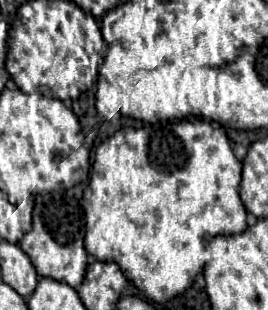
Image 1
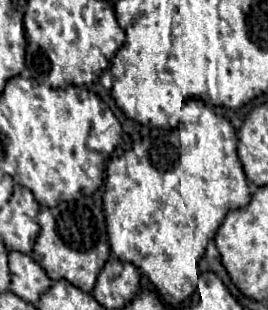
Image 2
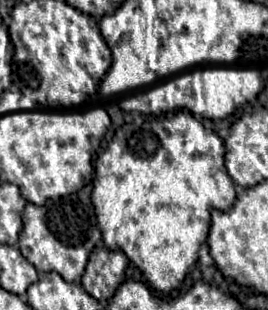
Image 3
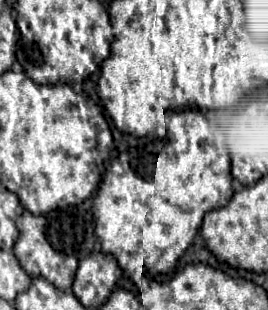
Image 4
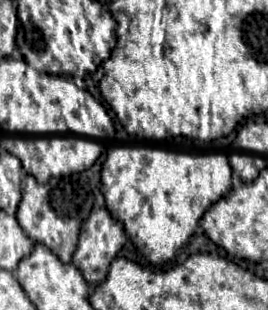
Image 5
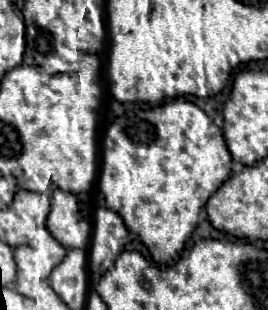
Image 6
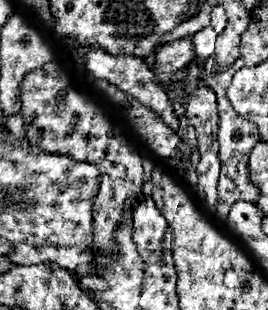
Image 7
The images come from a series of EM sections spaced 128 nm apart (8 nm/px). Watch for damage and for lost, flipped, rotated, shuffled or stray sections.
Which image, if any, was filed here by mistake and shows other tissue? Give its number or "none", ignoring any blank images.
7

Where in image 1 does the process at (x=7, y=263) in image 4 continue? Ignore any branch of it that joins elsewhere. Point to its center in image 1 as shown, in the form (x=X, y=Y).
(x=17, y=270)

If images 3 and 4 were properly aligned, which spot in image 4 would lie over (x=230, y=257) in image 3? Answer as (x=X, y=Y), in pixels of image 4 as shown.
(x=224, y=251)

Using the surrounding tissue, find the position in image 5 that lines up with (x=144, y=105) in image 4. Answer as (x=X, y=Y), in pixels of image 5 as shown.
(x=144, y=107)

